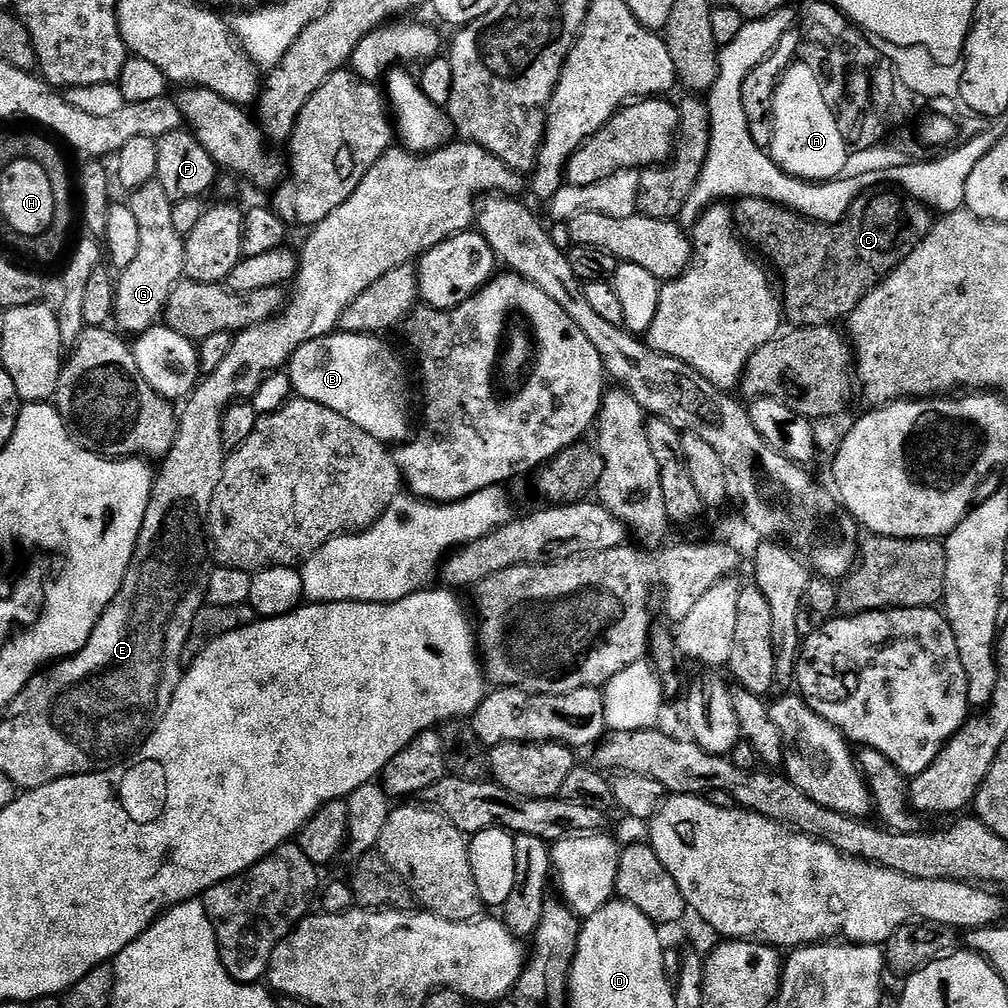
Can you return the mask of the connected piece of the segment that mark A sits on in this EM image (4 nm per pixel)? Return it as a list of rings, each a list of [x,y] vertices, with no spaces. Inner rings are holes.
[[[802,60],[792,63],[777,86],[773,108],[774,140],[768,149],[772,160],[800,180],[839,179],[849,160],[850,147],[844,140],[841,121],[830,106],[819,71]]]

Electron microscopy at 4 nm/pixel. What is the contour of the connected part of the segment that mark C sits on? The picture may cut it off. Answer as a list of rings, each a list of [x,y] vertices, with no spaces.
[[[876,190],[871,194],[865,194],[858,197],[852,204],[852,211],[849,212],[843,220],[838,221],[837,224],[820,224],[816,220],[809,220],[807,216],[799,216],[796,212],[790,211],[789,208],[783,208],[780,204],[775,204],[774,202],[763,200],[762,198],[750,198],[749,196],[735,201],[734,219],[736,222],[736,231],[740,233],[744,243],[755,249],[755,251],[771,265],[774,272],[774,267],[776,267],[777,273],[775,272],[775,275],[778,277],[778,280],[778,275],[780,275],[780,280],[784,283],[784,292],[782,288],[783,315],[787,317],[787,319],[789,316],[789,318],[793,320],[791,322],[793,325],[801,328],[809,328],[810,326],[826,326],[827,324],[835,325],[837,322],[843,321],[845,318],[851,316],[853,310],[858,306],[858,302],[862,302],[862,298],[866,298],[866,294],[873,292],[873,290],[876,289],[878,285],[880,285],[882,281],[884,281],[885,278],[887,278],[888,275],[890,275],[890,273],[892,273],[892,271],[894,271],[894,269],[929,236],[932,232],[934,223],[934,212],[928,205],[920,203],[919,200],[912,199],[911,196],[903,195],[899,191]]]

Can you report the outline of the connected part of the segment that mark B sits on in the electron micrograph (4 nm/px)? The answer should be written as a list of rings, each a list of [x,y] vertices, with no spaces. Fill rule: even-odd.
[[[335,331],[330,336],[306,342],[292,356],[286,365],[292,391],[299,399],[318,402],[334,414],[342,414],[346,422],[354,422],[366,434],[387,444],[405,443],[412,434],[410,430],[410,384],[401,358],[380,336],[363,336],[349,332]]]

